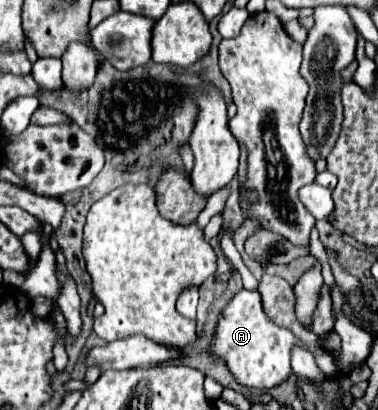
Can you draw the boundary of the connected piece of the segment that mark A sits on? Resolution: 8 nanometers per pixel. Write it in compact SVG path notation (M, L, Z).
M241 290L233 296L229 306L219 316L217 340L213 344L213 352L227 362L227 366L231 368L233 376L241 386L265 390L281 384L289 376L291 372L289 350L293 344L301 344L301 342L287 328L277 328L277 324L273 324L265 316L261 308L259 292Z

